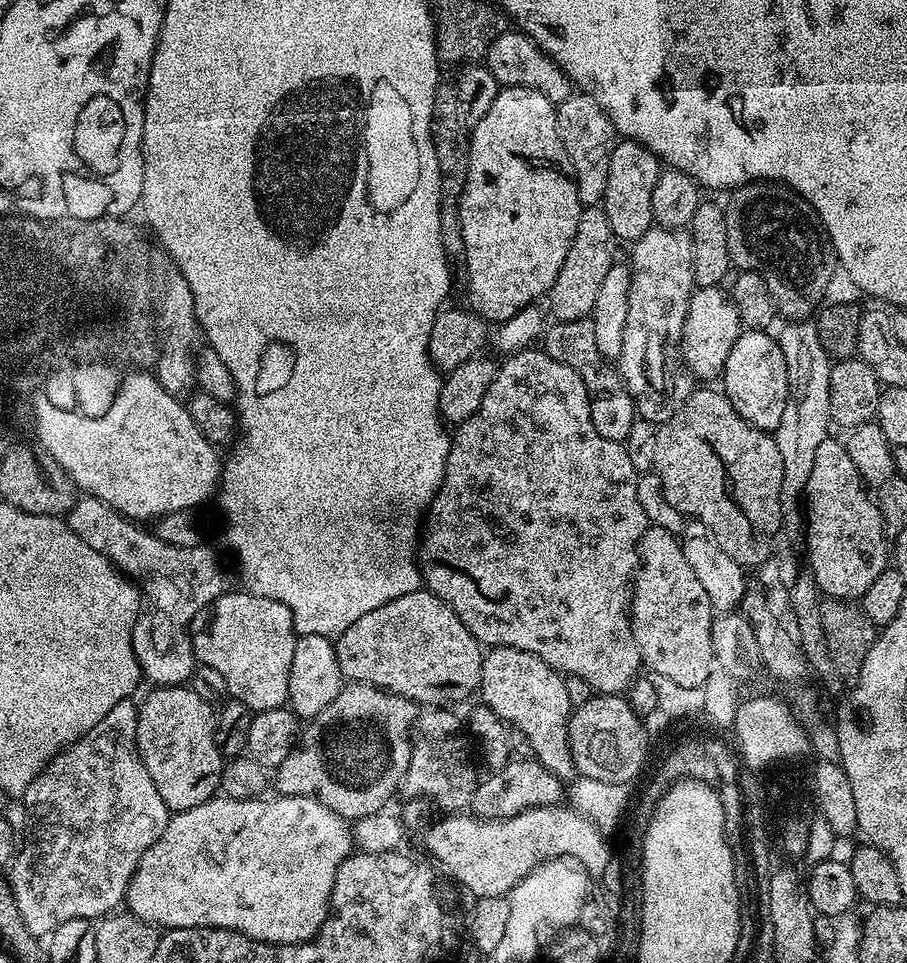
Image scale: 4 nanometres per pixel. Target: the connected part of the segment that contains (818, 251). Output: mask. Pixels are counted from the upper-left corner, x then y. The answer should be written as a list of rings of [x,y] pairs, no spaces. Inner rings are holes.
[[[753,182],[741,184],[731,193],[728,204],[723,205],[726,218],[726,246],[729,261],[745,272],[756,272],[766,282],[776,303],[776,311],[788,322],[807,320],[821,307],[828,283],[832,280],[834,256],[827,235],[808,201],[793,188],[779,182]]]

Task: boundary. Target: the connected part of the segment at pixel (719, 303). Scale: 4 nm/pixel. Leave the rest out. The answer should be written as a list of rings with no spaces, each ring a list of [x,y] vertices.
[[[719,286],[697,287],[690,298],[684,335],[678,345],[678,352],[684,355],[689,370],[700,382],[716,382],[723,377],[726,358],[730,358],[730,350],[734,350],[734,342],[739,338],[741,331],[738,310],[732,305],[729,293],[723,292]]]

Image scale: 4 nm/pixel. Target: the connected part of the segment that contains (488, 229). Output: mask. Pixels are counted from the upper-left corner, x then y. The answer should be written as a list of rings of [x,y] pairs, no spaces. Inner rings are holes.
[[[501,87],[494,102],[490,102],[490,110],[471,125],[458,236],[464,239],[464,268],[468,271],[471,307],[485,320],[503,322],[514,318],[523,308],[535,305],[539,296],[547,297],[554,286],[582,215],[576,182],[569,171],[571,166],[556,125],[556,105],[538,90]]]

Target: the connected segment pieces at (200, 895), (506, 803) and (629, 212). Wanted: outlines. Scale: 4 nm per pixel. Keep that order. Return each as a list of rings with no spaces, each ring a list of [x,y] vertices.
[[[277,795],[277,800],[260,800],[264,798],[213,798],[194,806],[185,812],[177,812],[171,817],[166,830],[158,838],[158,842],[149,852],[145,852],[140,860],[132,880],[128,883],[126,908],[131,915],[137,916],[147,924],[170,928],[235,928],[243,936],[252,940],[260,940],[263,944],[304,944],[319,932],[324,919],[330,911],[332,887],[336,881],[338,866],[347,856],[354,852],[354,832],[349,821],[336,812],[325,808],[310,796]]]
[[[512,758],[504,768],[500,768],[488,774],[488,777],[481,779],[476,786],[476,793],[472,795],[470,804],[474,809],[477,817],[485,820],[505,820],[511,816],[516,816],[520,812],[525,812],[531,808],[555,808],[561,803],[560,800],[564,796],[565,781],[559,780],[554,774],[550,774],[550,770],[546,770],[546,766],[542,766],[535,758],[527,758],[528,760],[517,760]]]
[[[617,139],[610,154],[610,172],[606,178],[606,190],[602,207],[614,230],[617,241],[634,242],[654,226],[652,199],[654,186],[662,171],[662,161],[638,140]]]

